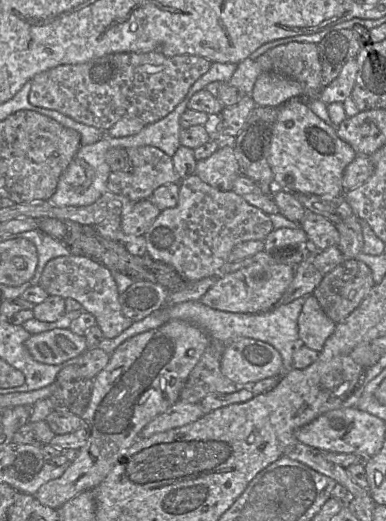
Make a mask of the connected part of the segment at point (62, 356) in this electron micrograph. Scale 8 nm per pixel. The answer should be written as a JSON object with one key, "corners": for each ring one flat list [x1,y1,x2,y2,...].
{"corners":[[53,329,31,335,25,343,34,360,58,365,87,351,84,336,68,329]]}

